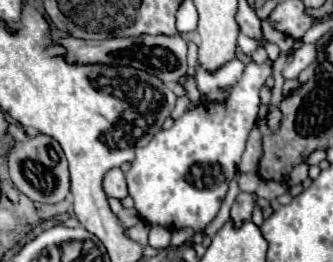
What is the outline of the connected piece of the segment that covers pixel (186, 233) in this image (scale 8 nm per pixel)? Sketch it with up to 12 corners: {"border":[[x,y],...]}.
{"border":[[191,228],[174,230],[170,246],[181,246],[195,235]]}

